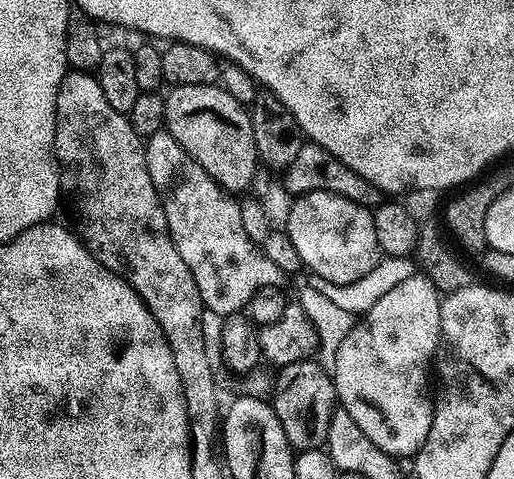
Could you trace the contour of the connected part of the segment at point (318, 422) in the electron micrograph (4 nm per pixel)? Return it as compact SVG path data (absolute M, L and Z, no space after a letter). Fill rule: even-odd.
M308 358L281 368L277 372L278 380L275 378L272 383L273 409L280 421L280 429L284 429L284 437L288 437L295 452L325 448L328 425L336 410L331 372L322 371L321 365L314 362L313 358Z

